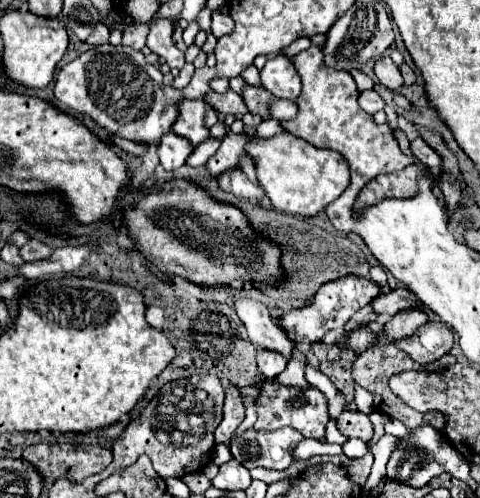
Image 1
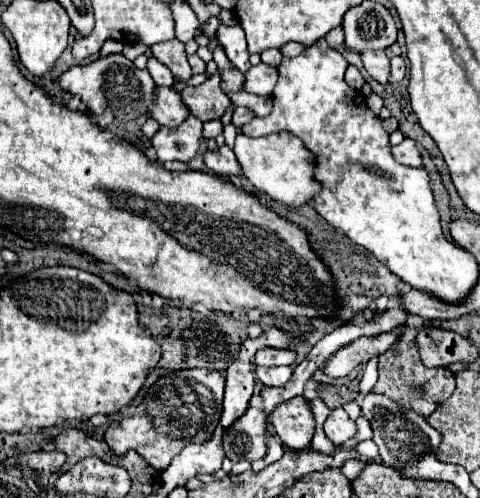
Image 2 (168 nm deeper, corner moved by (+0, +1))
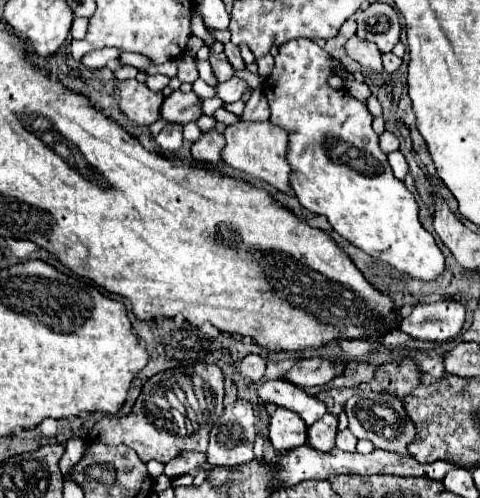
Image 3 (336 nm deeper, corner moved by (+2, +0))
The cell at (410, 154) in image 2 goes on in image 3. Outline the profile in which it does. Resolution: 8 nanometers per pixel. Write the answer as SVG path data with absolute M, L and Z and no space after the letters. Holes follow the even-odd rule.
M392 151L392 153L388 153L388 161L390 161L390 167L392 167L394 175L398 179L404 179L406 173L408 173L408 163L406 163L404 155L400 151Z

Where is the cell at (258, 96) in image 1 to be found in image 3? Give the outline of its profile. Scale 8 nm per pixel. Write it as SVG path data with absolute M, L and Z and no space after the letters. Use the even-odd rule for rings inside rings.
M214 41L210 45L210 65L212 65L212 71L214 71L216 79L218 79L218 83L224 83L224 81L232 79L234 73L236 73L232 69L232 65L228 63L228 59L224 55L224 45L220 41Z

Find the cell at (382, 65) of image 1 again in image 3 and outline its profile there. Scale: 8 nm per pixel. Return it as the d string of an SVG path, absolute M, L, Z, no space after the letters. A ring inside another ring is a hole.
M356 35L348 39L346 43L346 53L358 61L364 69L372 69L372 71L382 71L382 59L380 59L380 51L374 43L368 43L368 41L362 41L358 39Z

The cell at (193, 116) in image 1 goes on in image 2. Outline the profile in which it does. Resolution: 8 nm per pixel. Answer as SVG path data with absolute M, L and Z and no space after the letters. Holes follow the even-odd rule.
M168 86L156 90L156 104L150 108L150 118L158 120L162 126L174 128L188 118L188 108L182 104L180 94Z

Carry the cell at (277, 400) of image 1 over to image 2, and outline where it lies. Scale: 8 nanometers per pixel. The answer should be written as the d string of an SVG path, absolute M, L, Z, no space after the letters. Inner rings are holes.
M296 396L280 404L272 416L270 424L274 426L282 444L292 450L304 450L310 446L314 434L314 416L308 408L308 402L302 396Z

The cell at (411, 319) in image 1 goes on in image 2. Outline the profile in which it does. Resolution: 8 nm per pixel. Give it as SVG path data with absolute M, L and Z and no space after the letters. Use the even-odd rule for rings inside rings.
M396 328L388 334L380 334L380 336L364 336L358 338L356 342L340 348L338 352L334 352L324 364L322 364L322 372L330 378L342 378L348 376L356 366L366 364L372 356L380 356L382 352L386 352L396 338L400 338L402 328Z

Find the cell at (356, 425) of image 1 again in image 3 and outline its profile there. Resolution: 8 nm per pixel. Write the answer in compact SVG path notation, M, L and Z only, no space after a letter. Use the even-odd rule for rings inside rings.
M326 413L308 429L308 443L318 451L332 451L336 433L338 433L338 419L336 415Z

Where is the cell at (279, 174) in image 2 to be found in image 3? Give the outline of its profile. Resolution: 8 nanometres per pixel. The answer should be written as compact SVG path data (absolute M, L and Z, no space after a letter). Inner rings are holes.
M240 121L236 125L226 127L226 147L222 151L222 159L236 171L254 177L254 179L262 179L268 185L276 187L282 193L290 191L290 163L286 159L286 151L288 151L288 133L276 125L272 125L270 121L264 123L246 123Z

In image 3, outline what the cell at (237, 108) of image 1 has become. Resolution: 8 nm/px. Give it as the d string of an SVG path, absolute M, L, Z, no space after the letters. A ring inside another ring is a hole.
M174 91L172 95L168 95L162 103L162 119L166 119L168 123L190 123L190 121L198 121L202 115L202 101L198 99L198 95L194 91L190 93L182 93L182 91Z

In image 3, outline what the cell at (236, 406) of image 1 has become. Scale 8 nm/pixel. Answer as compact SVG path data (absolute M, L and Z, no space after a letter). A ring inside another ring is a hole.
M184 451L184 453L180 453L176 459L172 459L166 465L164 475L174 479L174 477L180 477L180 475L190 473L192 469L200 467L202 463L206 463L206 453L200 453L200 451Z

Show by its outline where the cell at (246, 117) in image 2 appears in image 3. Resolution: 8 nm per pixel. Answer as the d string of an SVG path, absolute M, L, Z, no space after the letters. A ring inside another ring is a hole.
M252 91L248 103L246 103L246 113L242 113L242 121L266 121L270 117L268 103L264 99L262 91Z

